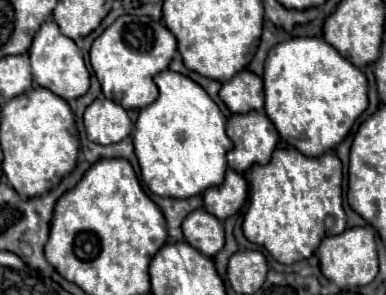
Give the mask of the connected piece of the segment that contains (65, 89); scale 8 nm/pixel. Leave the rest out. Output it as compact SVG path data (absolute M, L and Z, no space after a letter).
M45 21L35 39L33 45L29 49L29 57L31 57L31 69L33 69L33 79L45 87L51 89L55 95L63 97L63 99L77 99L81 95L87 93L89 89L89 71L85 67L83 61L83 53L81 49L75 45L75 41L71 41L69 37L65 37L55 21Z

